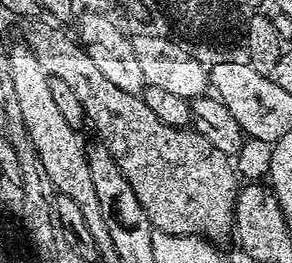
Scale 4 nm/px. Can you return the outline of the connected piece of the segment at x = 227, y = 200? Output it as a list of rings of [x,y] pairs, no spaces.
[[[31,17],[24,22],[27,24],[23,27],[22,42],[27,43],[50,78],[65,81],[69,90],[77,93],[77,101],[81,101],[84,116],[99,134],[96,135],[98,142],[103,143],[109,153],[113,153],[121,173],[125,173],[125,181],[133,185],[133,193],[137,193],[141,209],[149,213],[152,228],[164,231],[165,234],[202,236],[215,245],[223,245],[227,238],[230,240],[235,229],[235,202],[241,186],[232,156],[221,153],[217,145],[205,141],[205,137],[198,135],[194,129],[174,127],[165,125],[165,121],[157,121],[157,113],[145,105],[142,97],[125,93],[125,89],[117,89],[117,85],[111,84],[99,72],[98,66],[89,58],[89,53],[85,53],[74,34],[66,35],[62,26],[46,18],[39,18]]]

